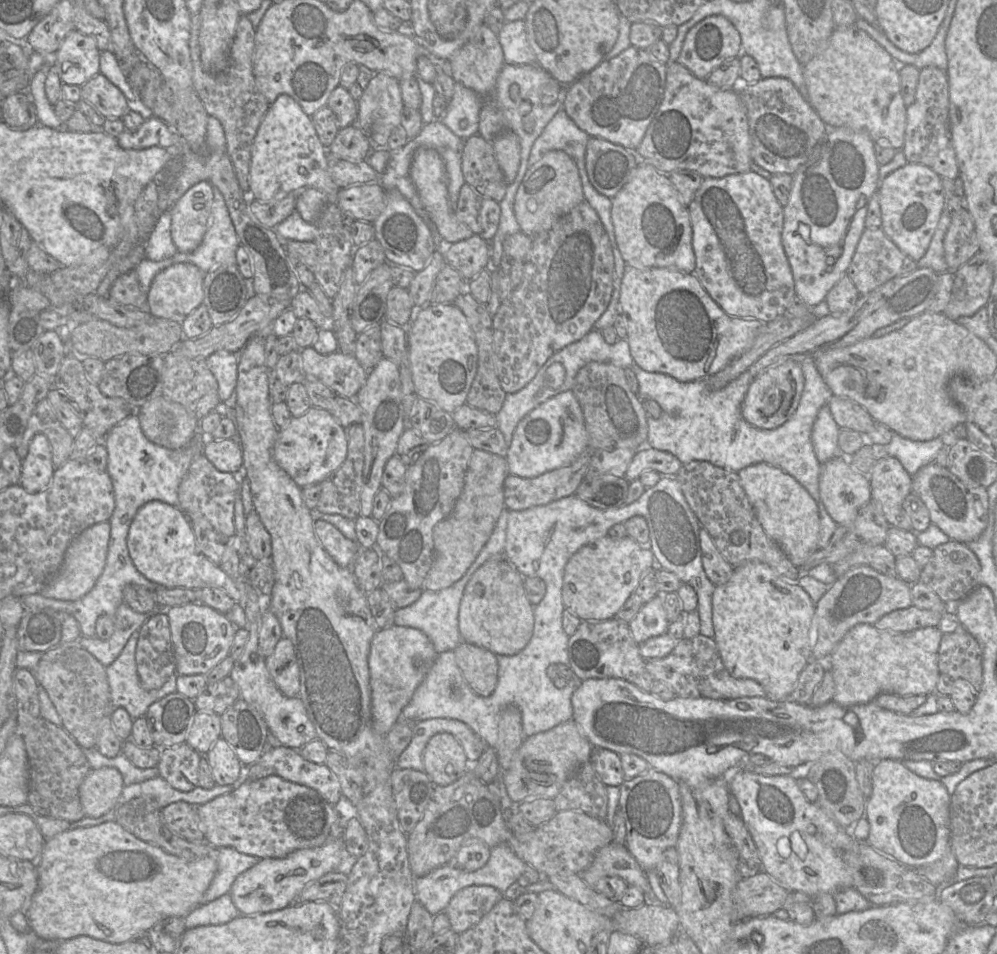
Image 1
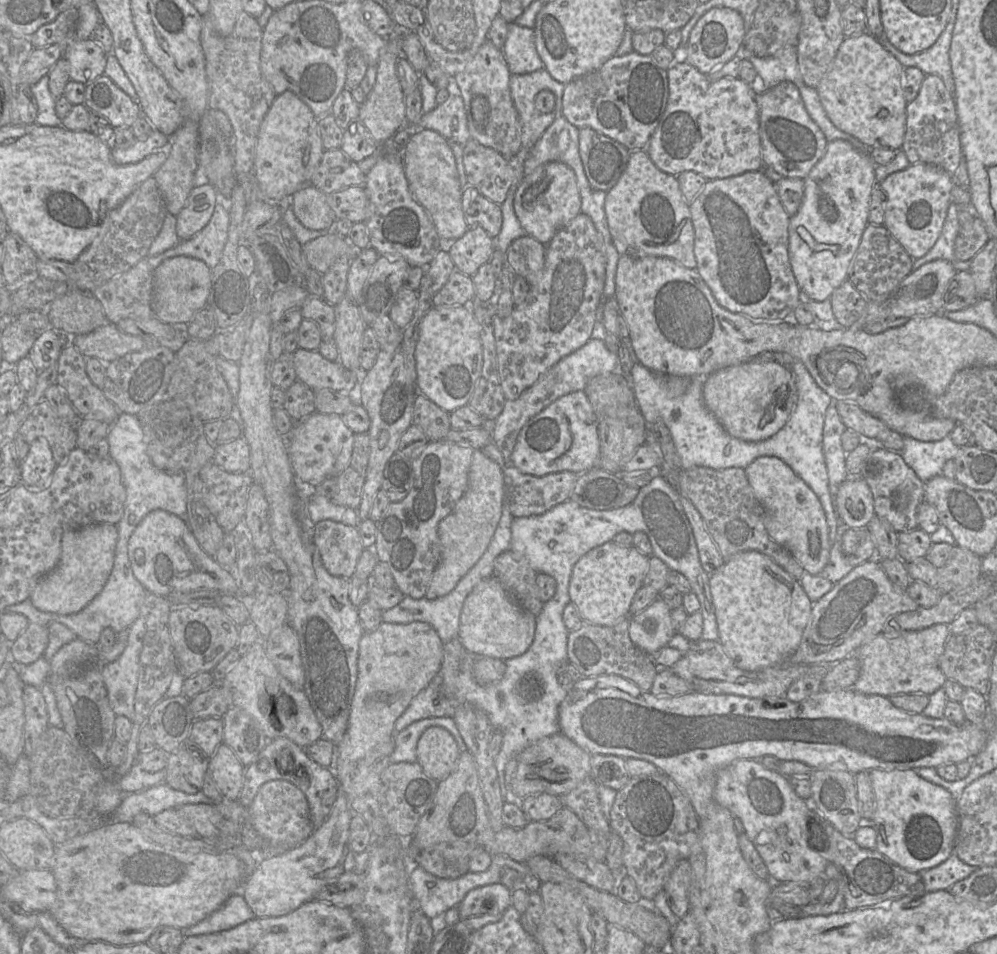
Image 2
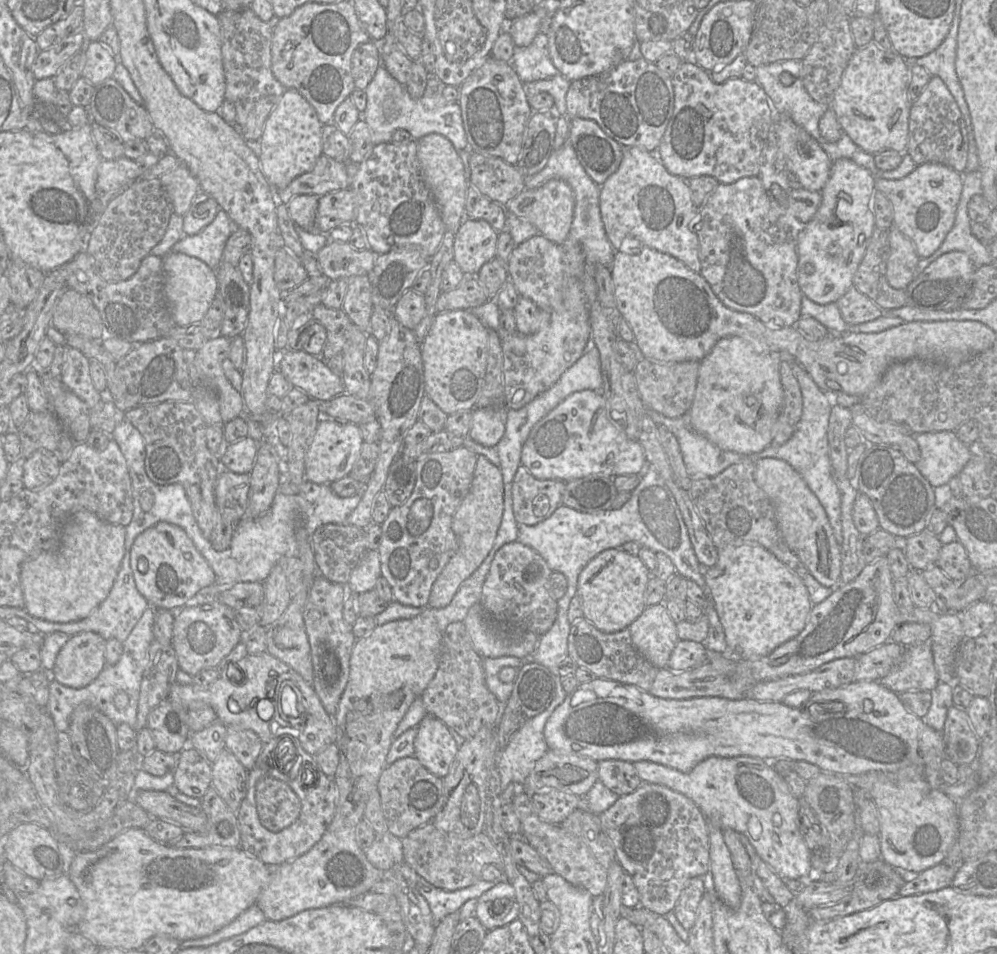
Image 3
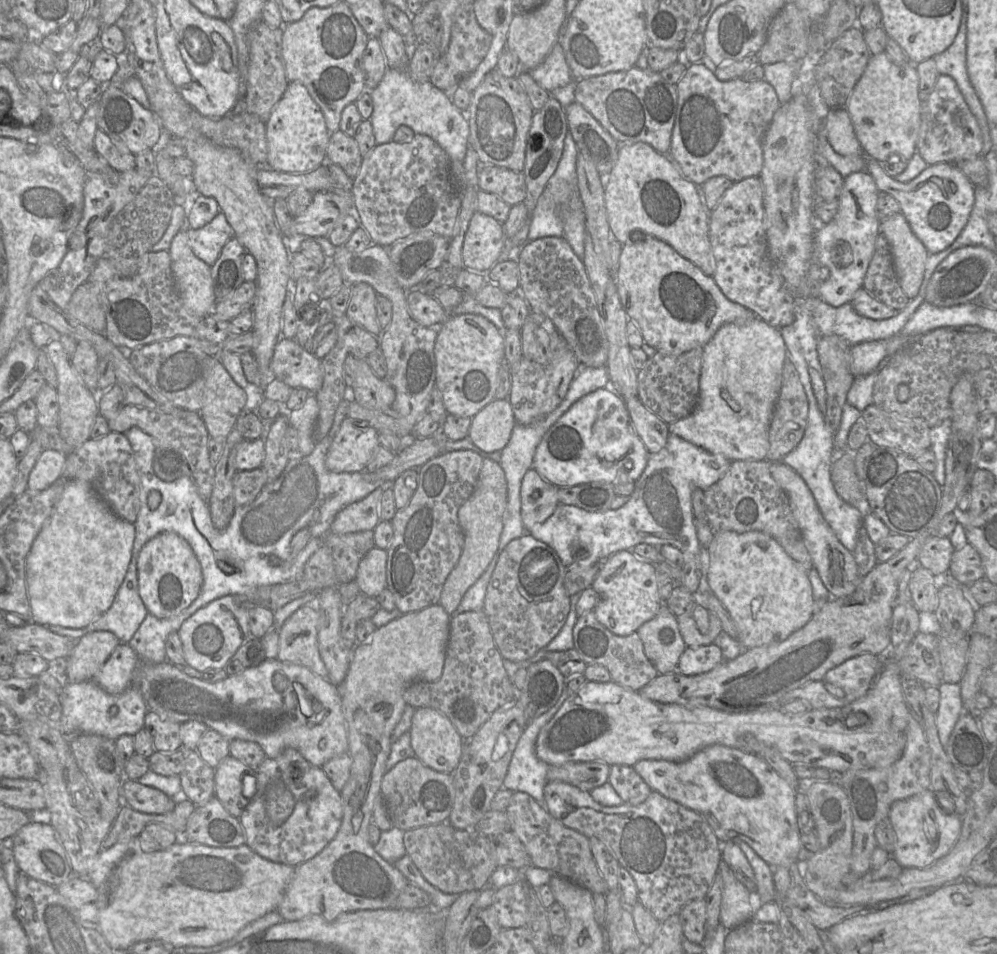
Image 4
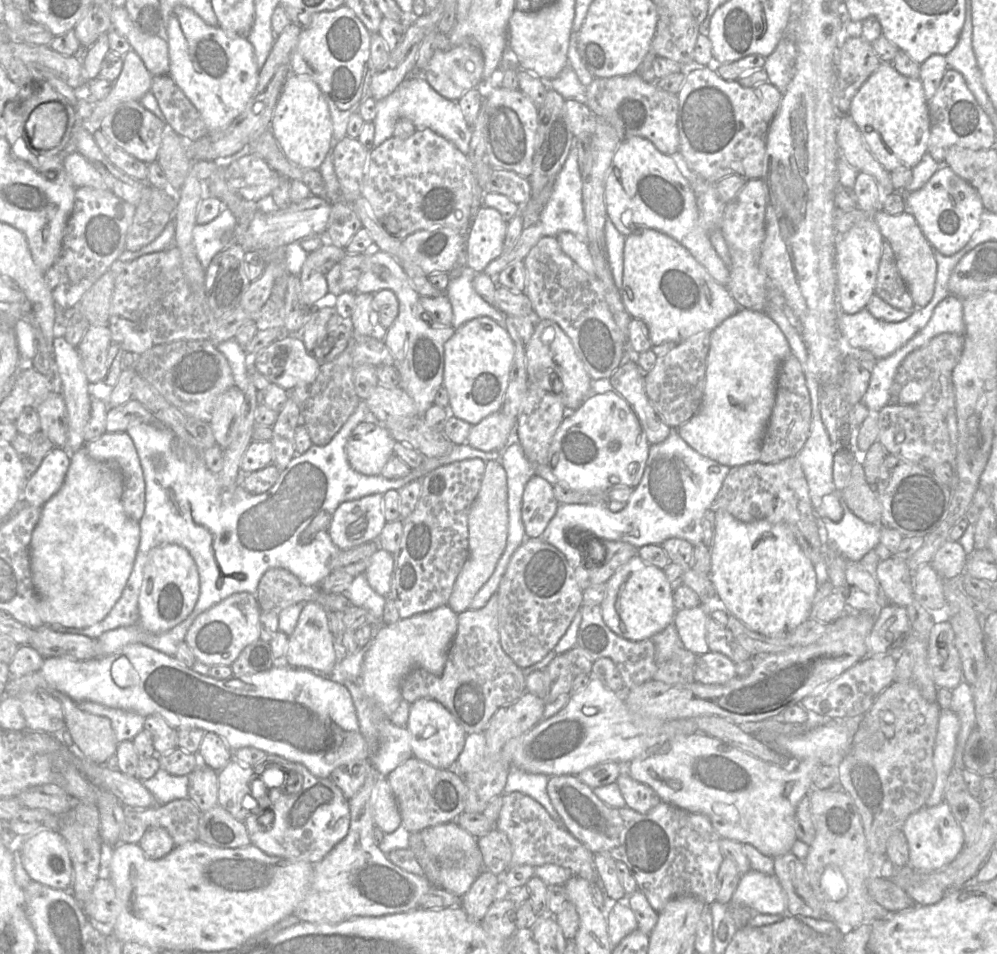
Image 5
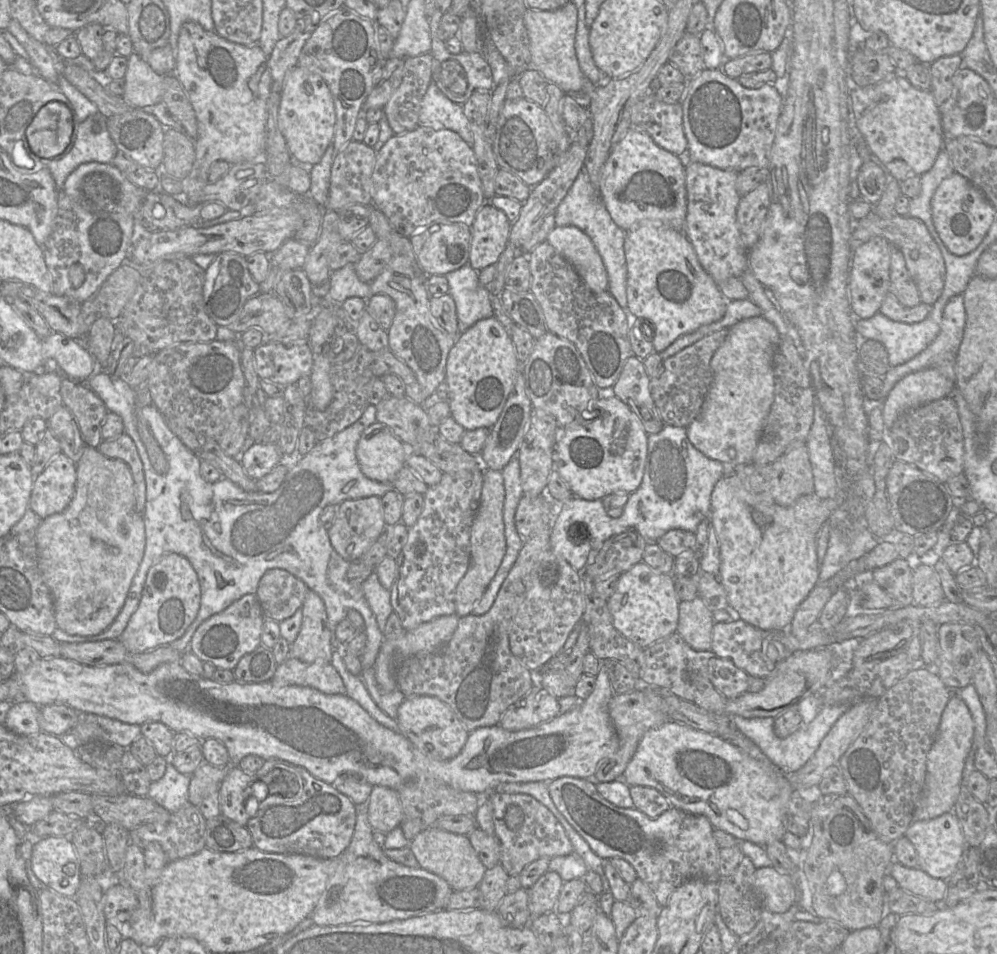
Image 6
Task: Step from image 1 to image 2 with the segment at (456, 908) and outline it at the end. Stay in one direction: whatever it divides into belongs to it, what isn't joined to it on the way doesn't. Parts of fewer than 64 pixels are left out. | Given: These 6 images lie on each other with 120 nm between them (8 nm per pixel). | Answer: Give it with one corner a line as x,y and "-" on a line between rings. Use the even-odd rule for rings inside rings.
502,883
476,887
470,890
457,906
459,919
472,931
499,921
512,905
512,891

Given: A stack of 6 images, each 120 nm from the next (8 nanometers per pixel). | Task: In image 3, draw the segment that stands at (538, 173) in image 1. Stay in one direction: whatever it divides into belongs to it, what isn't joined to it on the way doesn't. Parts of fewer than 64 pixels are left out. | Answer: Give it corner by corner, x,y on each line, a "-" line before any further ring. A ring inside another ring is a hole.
551,179
535,189
524,189
506,205
508,213
528,220
539,232
554,244
562,244
568,237
575,207
571,187
561,179

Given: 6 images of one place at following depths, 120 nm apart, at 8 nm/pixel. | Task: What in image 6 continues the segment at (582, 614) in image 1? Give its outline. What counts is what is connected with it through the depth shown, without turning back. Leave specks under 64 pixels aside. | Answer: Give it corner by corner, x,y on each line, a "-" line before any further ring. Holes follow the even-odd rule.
642,561
619,576
614,593
607,599
615,629
643,649
676,633
679,603
672,575
656,573

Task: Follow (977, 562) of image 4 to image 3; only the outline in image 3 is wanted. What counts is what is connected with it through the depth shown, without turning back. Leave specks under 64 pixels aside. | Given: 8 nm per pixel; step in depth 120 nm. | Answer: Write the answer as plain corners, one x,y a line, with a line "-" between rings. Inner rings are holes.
959,541
941,546
936,565
954,583
963,583
974,572
967,552

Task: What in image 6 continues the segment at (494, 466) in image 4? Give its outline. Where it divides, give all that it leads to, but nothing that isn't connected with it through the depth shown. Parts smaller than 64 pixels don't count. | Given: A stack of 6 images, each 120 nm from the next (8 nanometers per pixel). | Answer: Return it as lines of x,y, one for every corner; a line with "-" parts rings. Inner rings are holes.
485,469
480,505
470,531
470,564
455,590
455,613
459,617
471,614
496,574
505,555
504,501
505,488
501,471

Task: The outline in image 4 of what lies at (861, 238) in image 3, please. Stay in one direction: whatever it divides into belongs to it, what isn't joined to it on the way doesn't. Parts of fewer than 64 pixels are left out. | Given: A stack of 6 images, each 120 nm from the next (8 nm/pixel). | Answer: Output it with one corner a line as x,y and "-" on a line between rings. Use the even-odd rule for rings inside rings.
857,171
844,177
838,198
839,207
833,219
820,224
814,236
814,258
828,268
829,276
816,287
816,295
831,306
850,303
863,281
872,258
881,220
876,213
879,190
871,174

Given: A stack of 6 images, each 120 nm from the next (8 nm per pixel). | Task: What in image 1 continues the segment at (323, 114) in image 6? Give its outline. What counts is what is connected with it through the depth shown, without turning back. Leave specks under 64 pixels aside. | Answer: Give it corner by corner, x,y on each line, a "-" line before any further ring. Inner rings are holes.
280,94
262,119
251,148
249,190
255,200
275,202
297,189
315,188
335,198
340,188
333,181
328,165
328,149
320,142
312,119
292,97

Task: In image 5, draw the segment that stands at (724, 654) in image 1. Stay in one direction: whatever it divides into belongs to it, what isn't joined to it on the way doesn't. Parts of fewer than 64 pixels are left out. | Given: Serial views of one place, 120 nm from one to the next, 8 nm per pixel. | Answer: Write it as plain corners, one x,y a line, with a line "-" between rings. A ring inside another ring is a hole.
723,509
715,510
712,539
710,579
722,606
750,630
774,637
789,633
811,617
817,592
817,577
813,563
804,554
793,532
785,525
766,520
744,523

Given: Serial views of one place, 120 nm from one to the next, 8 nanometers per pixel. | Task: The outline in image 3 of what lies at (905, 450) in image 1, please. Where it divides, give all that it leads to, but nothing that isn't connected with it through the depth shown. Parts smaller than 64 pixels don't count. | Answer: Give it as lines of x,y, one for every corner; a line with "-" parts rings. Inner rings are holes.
954,431
920,433
913,434
912,437
921,453
920,459
914,465
934,488
947,485
952,477
958,476
972,456
968,445
961,442

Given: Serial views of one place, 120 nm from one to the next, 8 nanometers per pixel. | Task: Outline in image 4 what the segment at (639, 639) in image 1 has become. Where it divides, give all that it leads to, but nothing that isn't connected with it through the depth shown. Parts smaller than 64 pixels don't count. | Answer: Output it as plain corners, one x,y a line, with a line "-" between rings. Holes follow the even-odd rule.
662,606
658,614
636,631
644,652
660,675
677,670
678,662
686,649
680,634
677,617

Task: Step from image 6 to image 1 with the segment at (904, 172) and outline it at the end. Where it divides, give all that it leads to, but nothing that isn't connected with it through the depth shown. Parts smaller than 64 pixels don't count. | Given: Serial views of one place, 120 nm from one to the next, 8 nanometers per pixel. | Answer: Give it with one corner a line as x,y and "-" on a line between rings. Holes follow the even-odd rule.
856,26
836,27
827,46
803,66
809,103
827,127
866,131
882,147
902,150
905,142
906,110
900,91
899,64
870,35

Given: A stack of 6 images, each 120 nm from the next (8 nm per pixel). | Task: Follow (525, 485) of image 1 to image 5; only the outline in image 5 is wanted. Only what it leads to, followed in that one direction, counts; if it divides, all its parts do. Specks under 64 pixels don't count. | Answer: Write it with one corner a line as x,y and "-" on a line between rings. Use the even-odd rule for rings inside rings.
534,474
526,484
522,498
521,517
527,538
541,537
559,504
553,485

